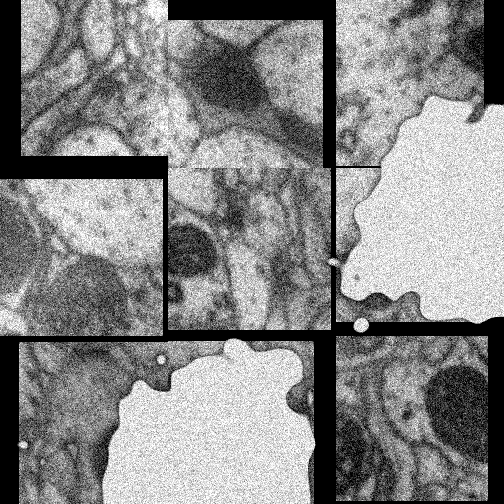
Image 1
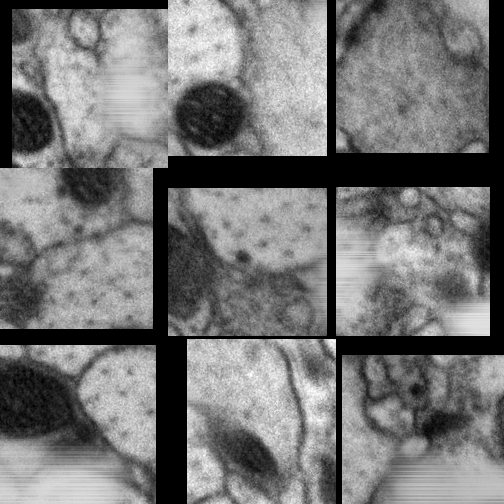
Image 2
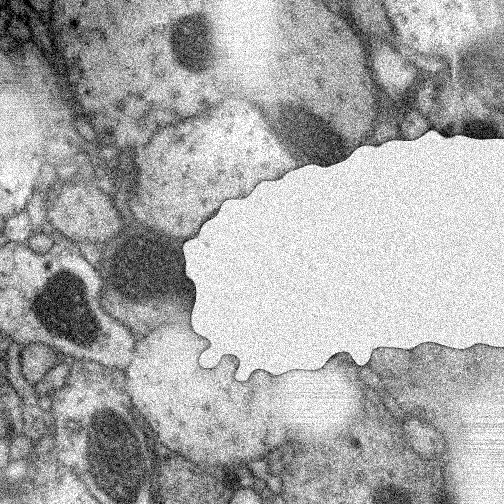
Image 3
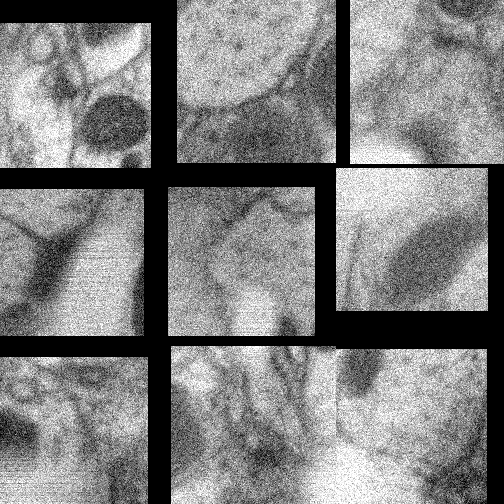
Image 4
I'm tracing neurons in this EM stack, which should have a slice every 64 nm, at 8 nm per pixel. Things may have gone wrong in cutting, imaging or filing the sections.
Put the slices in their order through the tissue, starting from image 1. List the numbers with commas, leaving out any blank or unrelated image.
1, 4, 3, 2

